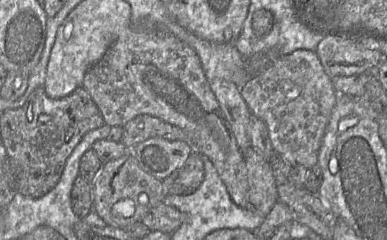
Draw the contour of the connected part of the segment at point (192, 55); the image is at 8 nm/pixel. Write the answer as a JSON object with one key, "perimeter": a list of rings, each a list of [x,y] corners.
{"perimeter":[[[130,25],[119,33],[103,57],[87,70],[82,86],[100,110],[104,123],[110,127],[123,127],[136,116],[151,115],[183,129],[193,151],[206,156],[214,164],[232,201],[242,208],[252,209],[248,201],[248,179],[243,152],[210,89],[197,53],[189,45],[172,34],[156,35]]]}

